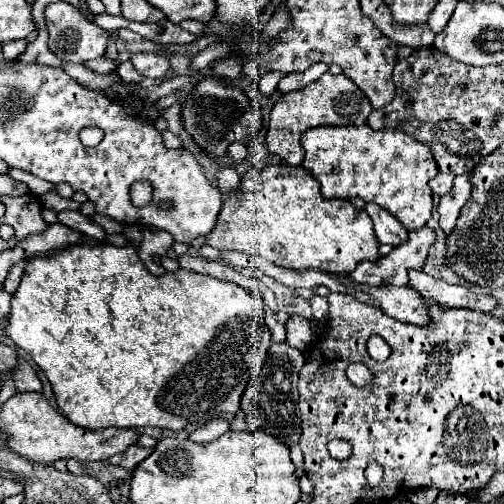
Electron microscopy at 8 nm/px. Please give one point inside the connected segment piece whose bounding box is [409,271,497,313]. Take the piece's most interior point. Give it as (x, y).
(445, 296)

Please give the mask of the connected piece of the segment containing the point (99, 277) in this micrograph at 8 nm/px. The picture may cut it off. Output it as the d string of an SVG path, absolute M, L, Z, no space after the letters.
M109 243L99 245L71 245L63 251L57 251L53 255L33 257L27 261L19 289L15 297L11 299L11 313L9 313L9 325L5 329L5 335L23 351L31 355L31 359L43 369L47 379L53 385L53 393L57 397L59 409L63 415L85 429L105 429L105 427L161 427L161 429L173 429L179 431L189 423L207 423L219 415L225 413L237 413L241 393L249 385L249 381L255 377L255 373L261 369L267 357L267 349L271 347L271 331L265 323L265 305L263 295L251 295L243 287L235 283L227 283L221 279L213 279L207 275L199 275L187 269L179 269L177 273L163 273L163 275L151 275L145 265L141 263L137 255L137 247L115 247Z

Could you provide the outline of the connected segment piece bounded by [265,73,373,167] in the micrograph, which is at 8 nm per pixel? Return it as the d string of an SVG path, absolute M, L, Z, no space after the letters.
M325 73L317 81L309 83L307 87L299 91L285 93L271 109L271 121L269 121L269 131L265 135L265 143L269 151L277 157L281 157L287 165L297 167L301 165L305 151L301 147L301 135L307 129L319 127L319 125L365 125L367 117L371 113L371 103L363 95L363 91L345 75L331 75Z

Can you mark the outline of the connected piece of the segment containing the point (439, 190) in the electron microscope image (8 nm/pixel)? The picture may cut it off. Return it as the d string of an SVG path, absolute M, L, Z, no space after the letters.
M439 173L435 179L431 179L429 181L429 187L431 187L433 195L435 197L441 197L441 195L449 193L451 187L453 187L453 179L455 179L453 173Z

